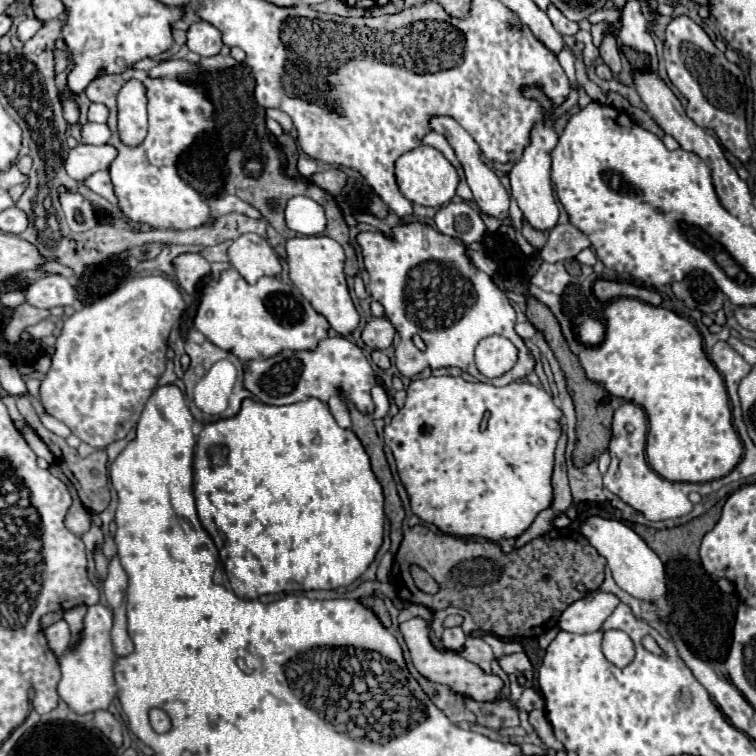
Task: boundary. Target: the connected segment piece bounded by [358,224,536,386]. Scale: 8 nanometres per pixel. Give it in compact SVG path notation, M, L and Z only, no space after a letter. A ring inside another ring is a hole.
M426 224L396 226L392 232L394 238L386 238L382 232L362 232L358 234L358 244L370 274L368 290L372 298L384 306L386 318L400 334L394 352L394 366L400 376L412 378L424 368L434 370L450 366L458 366L480 382L492 382L494 386L506 386L528 376L534 370L536 360L524 340L514 332L516 312L492 278L470 264L464 256L464 244ZM414 334L420 334L426 342L424 352L414 346ZM492 334L508 338L520 352L516 366L494 380L482 376L474 364L476 344Z

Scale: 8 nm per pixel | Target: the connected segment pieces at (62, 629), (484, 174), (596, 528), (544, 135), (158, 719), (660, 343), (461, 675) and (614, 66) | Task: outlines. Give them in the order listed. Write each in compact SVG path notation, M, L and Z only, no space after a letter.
M64 620L44 628L44 634L46 634L48 646L52 648L54 654L62 656L70 648L70 628L68 628L68 624Z
M448 116L434 118L434 120L430 122L430 126L432 126L432 130L444 134L444 136L448 138L448 142L452 144L452 148L456 150L456 156L458 156L458 160L460 160L462 166L464 166L468 186L470 186L470 190L472 190L472 194L474 194L474 202L478 204L480 212L486 214L486 216L494 216L494 218L498 218L498 220L508 218L510 196L508 196L506 188L500 184L500 178L494 174L494 170L484 164L484 160L482 160L482 156L480 156L480 150L478 150L476 142L472 140L472 136L470 136L462 126L458 126L456 120L452 120L452 118L448 118Z
M590 516L580 524L580 532L586 540L606 558L616 584L626 590L630 596L646 602L658 602L666 594L666 578L664 578L664 564L656 556L654 550L624 522L608 520L602 516Z
M544 120L540 124L534 126L532 130L532 138L530 144L526 146L522 158L514 164L510 176L510 186L512 186L512 198L518 202L524 220L534 228L534 230L552 230L558 224L558 216L560 210L556 206L556 198L554 198L554 190L552 190L552 182L550 182L550 152L556 146L556 132L552 126L552 120Z
M153 708L149 712L149 720L152 728L162 734L166 730L170 730L170 718L166 716L166 712L159 708Z
M618 298L618 300L612 300L606 304L604 308L604 326L606 326L606 334L604 334L604 340L598 344L598 346L588 346L584 348L578 358L580 358L580 364L582 368L586 370L586 376L594 382L600 382L610 394L614 396L620 396L624 400L634 400L634 404L642 406L648 414L648 422L650 422L650 428L648 428L648 442L646 442L646 460L648 464L666 480L672 480L672 482L710 482L710 480L716 480L716 478L722 478L726 476L742 458L742 442L738 438L738 432L734 430L734 424L732 424L732 410L730 410L730 400L728 400L728 394L726 394L726 386L724 386L724 380L722 376L718 374L718 370L714 368L714 364L704 356L704 350L702 350L702 336L700 332L696 330L696 326L666 310L666 308L660 308L660 306L650 306L646 302L640 302L636 298Z
M412 618L404 624L400 624L400 634L410 650L410 656L412 656L412 662L416 666L416 670L430 682L436 682L436 684L444 684L448 686L454 694L460 694L460 696L468 696L476 702L496 702L502 688L504 688L504 682L494 676L494 674L484 674L482 668L478 668L476 664L468 662L466 658L462 658L460 654L452 652L452 650L438 650L432 646L430 638L428 638L428 628L430 624L424 620L424 618Z
M608 30L608 34L602 40L600 46L600 58L604 60L604 64L612 70L614 76L620 74L620 52L618 52L618 44L616 44L616 36L612 34L612 30Z

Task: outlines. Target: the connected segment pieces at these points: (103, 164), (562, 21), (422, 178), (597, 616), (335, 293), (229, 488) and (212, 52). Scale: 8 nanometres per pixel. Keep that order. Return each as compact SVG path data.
M78 144L68 152L64 168L70 178L82 182L84 178L88 178L98 170L108 170L114 158L116 158L116 150L110 144L102 144L102 146Z
M550 4L548 8L546 8L546 14L548 14L548 18L550 18L550 22L554 24L554 28L560 32L560 34L568 34L568 36L574 36L576 32L578 32L578 24L576 22L572 22L572 20L568 20L554 4Z
M418 146L396 160L396 182L404 198L408 198L410 202L440 208L442 204L448 204L454 198L458 174L454 166L438 150L434 150L432 146Z
M596 590L586 598L570 604L560 616L560 628L572 634L588 634L598 632L604 620L612 614L612 610L620 604L614 594Z
M298 236L286 242L288 252L288 276L292 284L300 290L300 294L312 304L316 312L320 312L332 330L342 336L352 334L358 328L360 314L352 304L348 294L346 278L344 278L344 250L342 246L328 236Z
M308 398L304 402L288 404L288 406L268 406L254 400L244 400L240 412L234 418L218 420L214 424L206 424L200 432L196 454L194 454L194 498L198 518L204 530L212 536L220 560L226 568L230 578L232 590L236 596L244 600L256 600L264 594L278 594L278 592L296 592L296 590L332 590L340 586L350 586L356 578L360 578L370 562L376 558L376 552L382 546L382 532L384 532L384 496L382 488L372 474L368 454L360 444L358 436L352 430L342 430L334 416L330 414L328 406L318 398Z
M196 22L188 30L188 48L200 56L216 56L222 48L220 32L208 22Z

